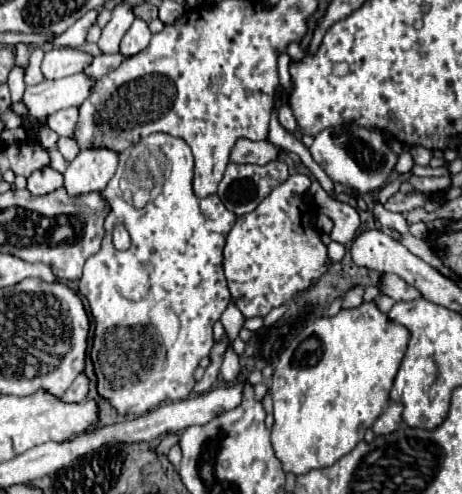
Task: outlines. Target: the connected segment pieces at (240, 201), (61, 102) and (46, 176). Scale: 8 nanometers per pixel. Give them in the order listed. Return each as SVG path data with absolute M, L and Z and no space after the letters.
M279 159L267 165L229 163L219 183L217 195L229 211L235 215L245 215L253 211L287 177L289 167Z
M77 73L71 77L63 77L57 81L41 81L39 85L25 87L21 103L27 107L27 117L35 121L43 121L47 115L67 109L79 107L93 87L93 81L85 73Z
M45 167L43 171L35 171L29 179L27 179L27 189L33 195L45 195L45 193L53 193L53 189L59 189L63 185L63 175L57 173L51 167Z

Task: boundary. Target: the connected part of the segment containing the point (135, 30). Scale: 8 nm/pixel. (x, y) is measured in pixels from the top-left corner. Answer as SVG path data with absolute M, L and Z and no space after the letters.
M135 19L135 23L131 25L131 29L127 31L127 35L121 41L121 53L123 57L133 57L141 51L147 49L151 39L151 31L147 27L147 23L143 19Z

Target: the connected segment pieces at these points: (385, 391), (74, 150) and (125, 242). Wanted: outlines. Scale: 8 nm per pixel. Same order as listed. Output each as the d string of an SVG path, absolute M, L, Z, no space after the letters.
M361 303L357 309L341 309L335 317L317 319L291 341L281 353L271 377L271 395L275 403L271 445L285 473L301 475L313 469L325 469L357 447L365 431L389 403L389 391L405 355L407 341L409 331L389 321L375 303Z
M61 137L61 139L59 139L59 151L61 151L61 155L63 155L67 161L73 161L73 157L77 157L77 153L79 153L79 147L77 147L75 139L71 139L71 137Z
M115 225L115 229L113 229L113 245L119 251L125 251L125 249L131 247L131 237L129 237L129 233L127 233L127 229L123 225Z

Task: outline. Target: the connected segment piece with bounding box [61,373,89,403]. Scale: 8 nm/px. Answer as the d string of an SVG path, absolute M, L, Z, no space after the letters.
M81 373L81 375L71 383L71 387L65 391L65 395L61 397L61 401L69 401L69 403L81 403L81 401L85 401L85 397L87 397L87 387L89 387L89 379Z

